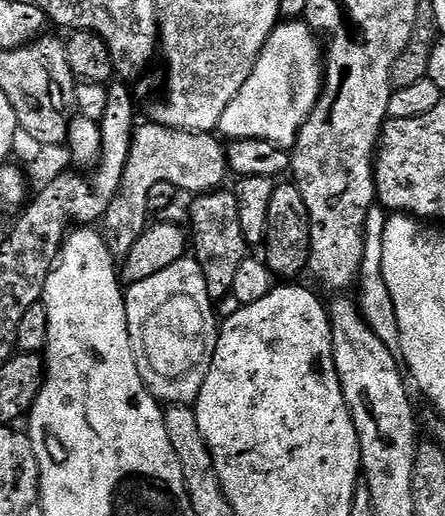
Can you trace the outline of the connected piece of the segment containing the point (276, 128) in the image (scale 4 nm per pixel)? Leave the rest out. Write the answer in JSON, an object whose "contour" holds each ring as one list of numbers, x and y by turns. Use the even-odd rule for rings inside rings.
{"contour":[[280,21,261,56,257,56,249,80,241,84,241,92,237,92,237,96,229,100,229,108,221,112,218,133,227,140,260,138,284,148,294,147,305,120,309,120,323,92,324,73,325,50,320,35,306,21]]}

